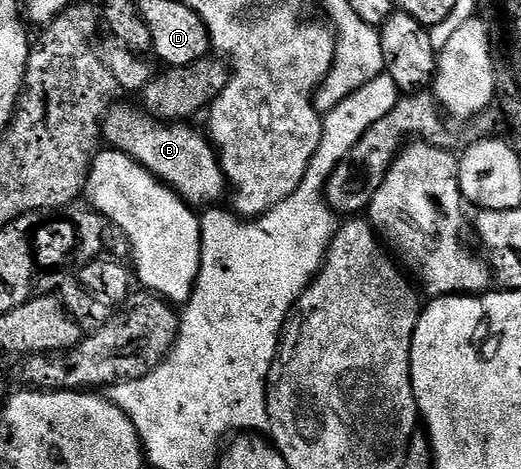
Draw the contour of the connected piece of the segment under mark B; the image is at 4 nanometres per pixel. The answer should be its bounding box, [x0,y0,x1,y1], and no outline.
[103,104,227,207]

